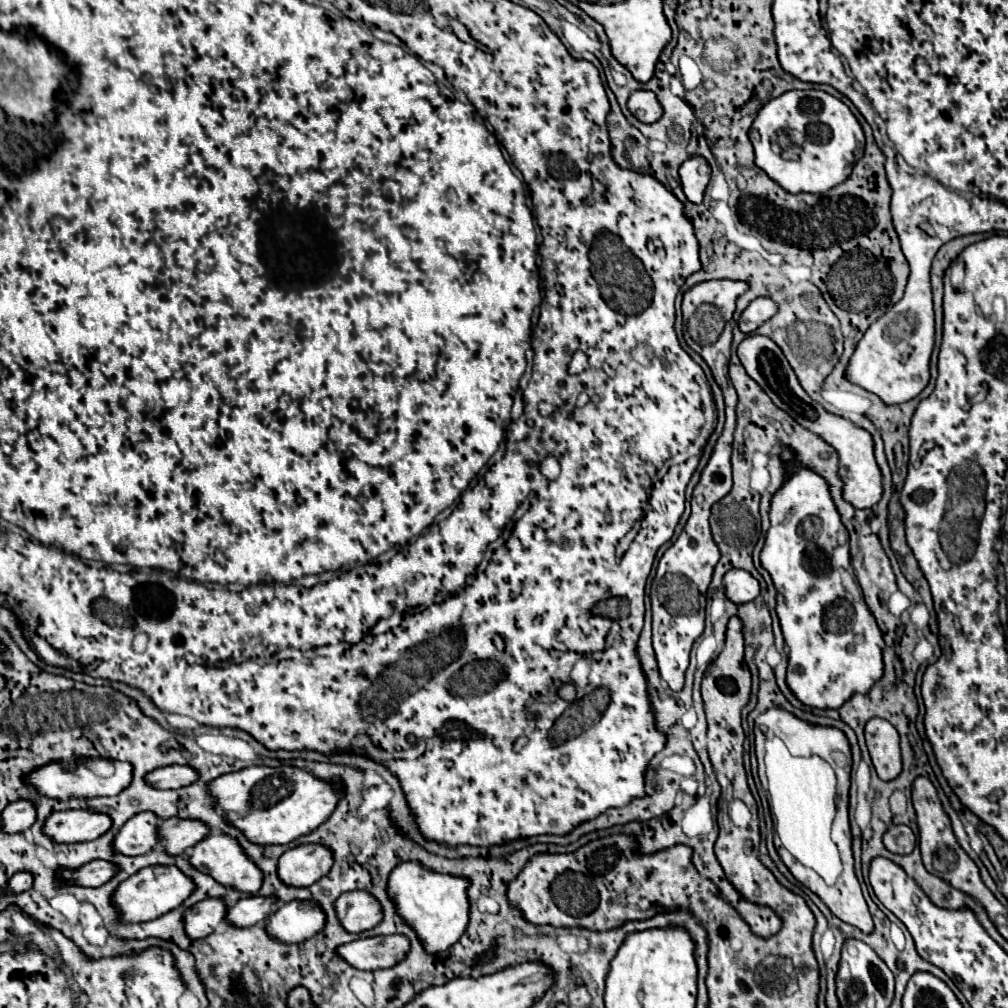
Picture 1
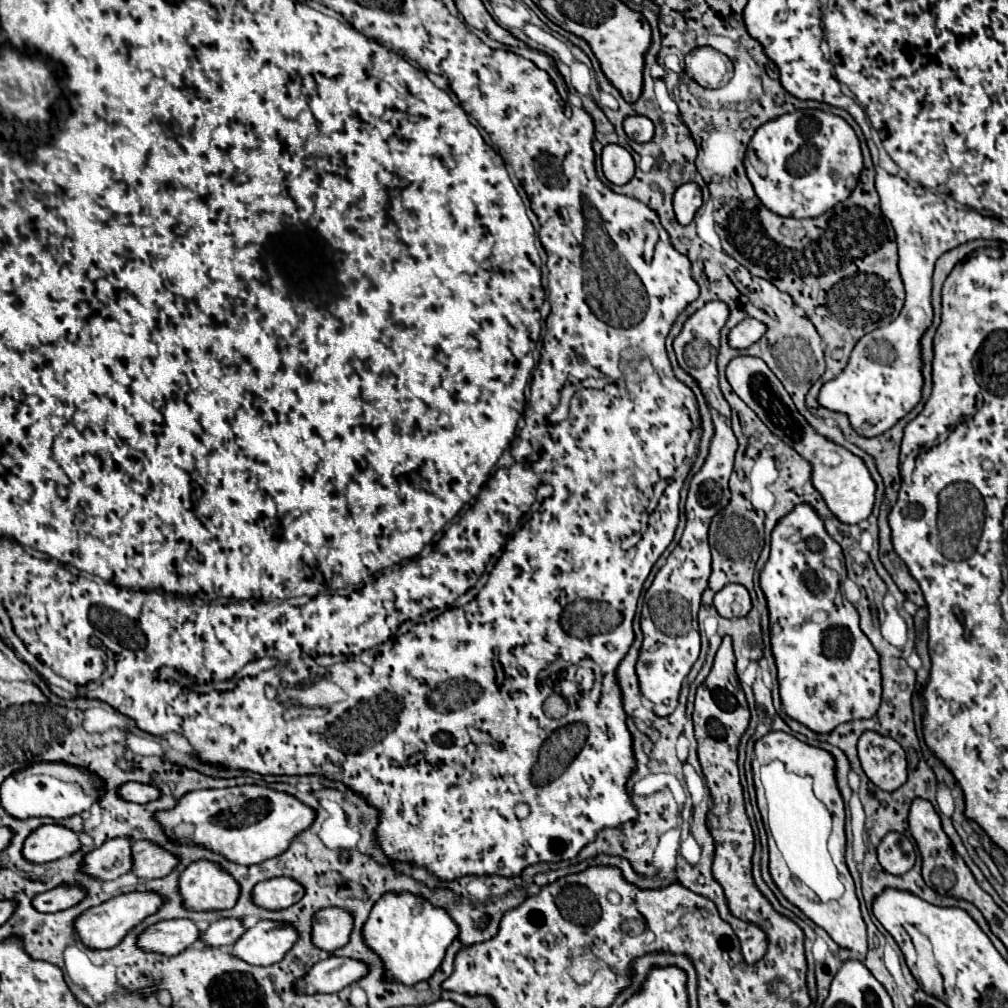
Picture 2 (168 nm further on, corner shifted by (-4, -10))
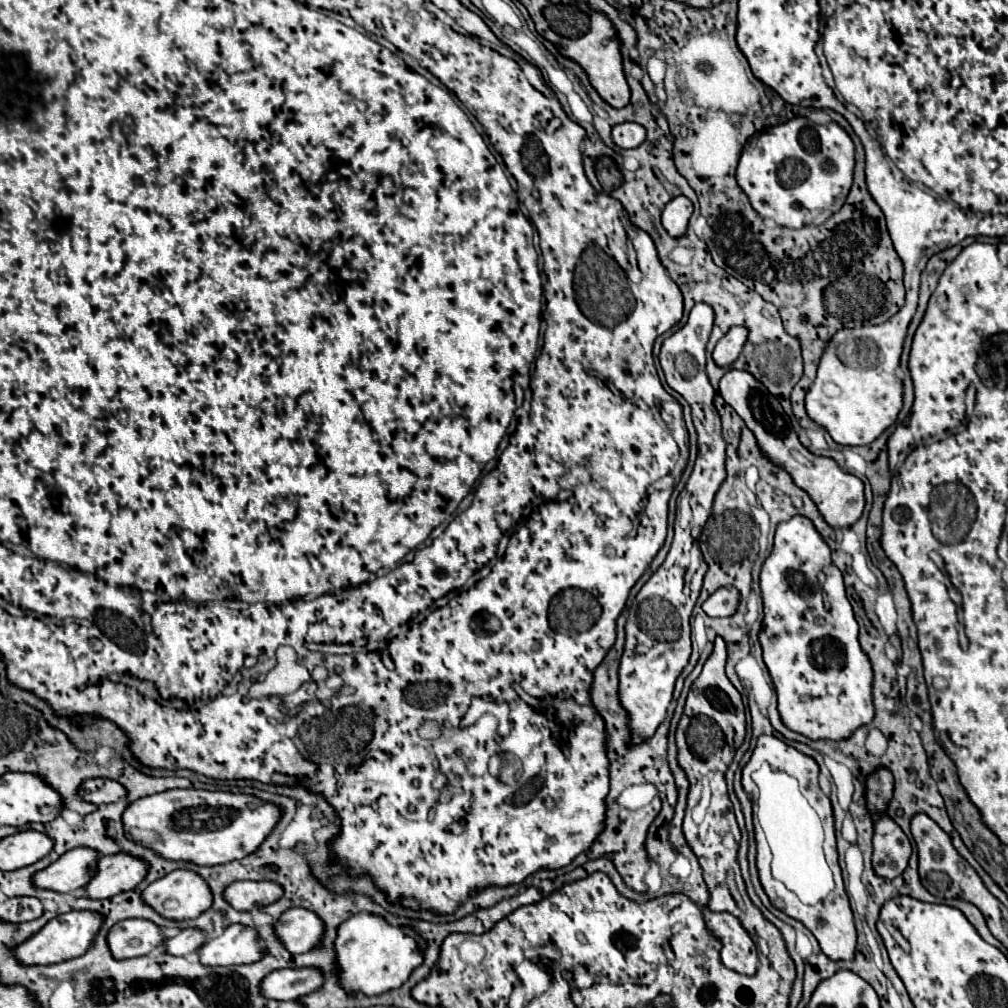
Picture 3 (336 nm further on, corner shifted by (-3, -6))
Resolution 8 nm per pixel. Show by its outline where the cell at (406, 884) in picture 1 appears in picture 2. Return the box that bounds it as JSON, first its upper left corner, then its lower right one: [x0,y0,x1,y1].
[364,892,460,986]

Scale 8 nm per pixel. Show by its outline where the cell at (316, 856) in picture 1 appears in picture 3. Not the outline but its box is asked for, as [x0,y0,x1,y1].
[223,882,283,912]

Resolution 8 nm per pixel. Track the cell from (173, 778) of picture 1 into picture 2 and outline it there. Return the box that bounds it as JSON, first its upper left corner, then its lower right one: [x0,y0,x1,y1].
[120,782,160,804]

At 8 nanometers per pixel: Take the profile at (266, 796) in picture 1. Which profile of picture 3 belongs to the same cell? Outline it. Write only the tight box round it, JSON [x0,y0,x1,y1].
[121,788,281,866]

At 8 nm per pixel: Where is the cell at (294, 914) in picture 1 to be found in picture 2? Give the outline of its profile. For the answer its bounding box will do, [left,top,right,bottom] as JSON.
[232,920,300,966]

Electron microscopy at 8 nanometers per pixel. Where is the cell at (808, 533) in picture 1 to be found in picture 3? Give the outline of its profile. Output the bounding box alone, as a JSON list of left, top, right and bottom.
[759,516,873,740]

